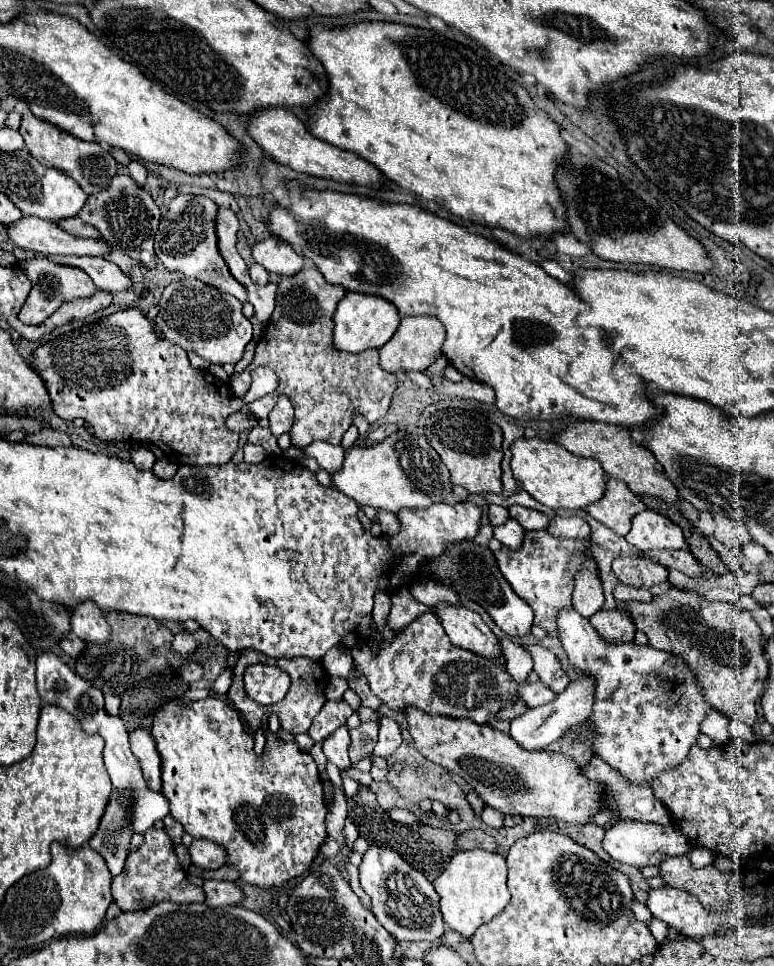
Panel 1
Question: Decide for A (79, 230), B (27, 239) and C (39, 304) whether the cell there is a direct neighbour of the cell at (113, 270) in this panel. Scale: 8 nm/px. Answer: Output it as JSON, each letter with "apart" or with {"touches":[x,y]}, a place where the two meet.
{"A":"apart","B":{"touches":[76,255]},"C":{"touches":[75,267]}}

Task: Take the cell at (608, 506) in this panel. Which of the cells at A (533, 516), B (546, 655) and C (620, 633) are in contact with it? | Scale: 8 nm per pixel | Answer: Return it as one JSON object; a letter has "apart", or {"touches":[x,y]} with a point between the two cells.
{"A":"apart","B":"apart","C":"apart"}

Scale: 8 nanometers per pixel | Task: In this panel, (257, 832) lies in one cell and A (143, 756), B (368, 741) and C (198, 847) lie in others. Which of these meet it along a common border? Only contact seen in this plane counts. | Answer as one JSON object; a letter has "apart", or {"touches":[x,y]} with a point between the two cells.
{"A":{"touches":[160,759]},"B":"apart","C":{"touches":[216,843]}}

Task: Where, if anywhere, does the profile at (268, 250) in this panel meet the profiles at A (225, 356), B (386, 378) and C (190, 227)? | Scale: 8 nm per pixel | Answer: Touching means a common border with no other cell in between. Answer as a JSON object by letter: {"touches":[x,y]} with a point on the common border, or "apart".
{"A":"apart","B":{"touches":[295,273]},"C":"apart"}

